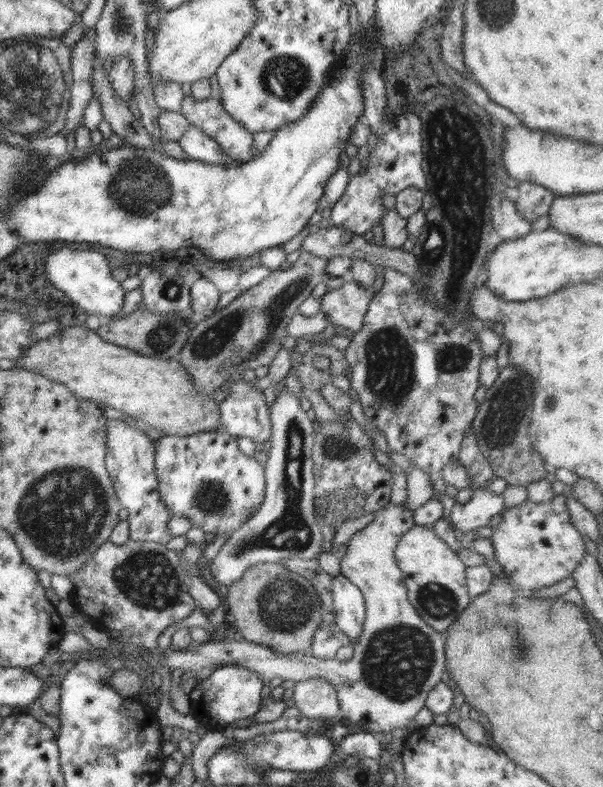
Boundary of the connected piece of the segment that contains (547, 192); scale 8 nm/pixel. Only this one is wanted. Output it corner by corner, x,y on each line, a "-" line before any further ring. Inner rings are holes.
521,181
517,188
520,192
517,202
515,202
516,208
530,222
547,214
557,196
552,193
552,190
535,182

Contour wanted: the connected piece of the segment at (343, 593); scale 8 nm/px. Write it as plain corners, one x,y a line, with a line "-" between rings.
341,573
332,579
332,594
336,624
354,645
361,637
365,621
363,594

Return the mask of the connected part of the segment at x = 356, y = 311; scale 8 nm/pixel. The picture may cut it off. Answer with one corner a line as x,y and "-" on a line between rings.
355,280
345,282
338,289
330,289
322,296
320,313
329,318
331,324
358,332
377,286
362,288

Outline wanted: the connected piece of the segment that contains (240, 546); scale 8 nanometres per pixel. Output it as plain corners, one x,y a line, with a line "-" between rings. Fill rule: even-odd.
285,384
279,389
278,398
272,404
271,409
271,432
269,438
270,451
265,468
265,497
259,509
237,532
230,535
220,551
212,559
210,572
212,578
222,584
230,586
233,582
240,580
244,571
248,570
253,564
259,562
276,563
296,559
316,559
321,553
321,544
323,543
322,531
315,518
315,478
313,475
313,438
314,426
307,414
302,410
300,404
300,393
293,394
288,391

